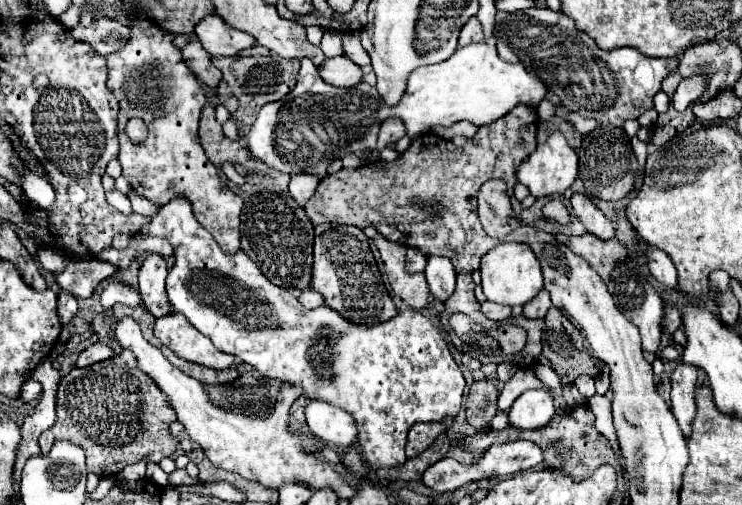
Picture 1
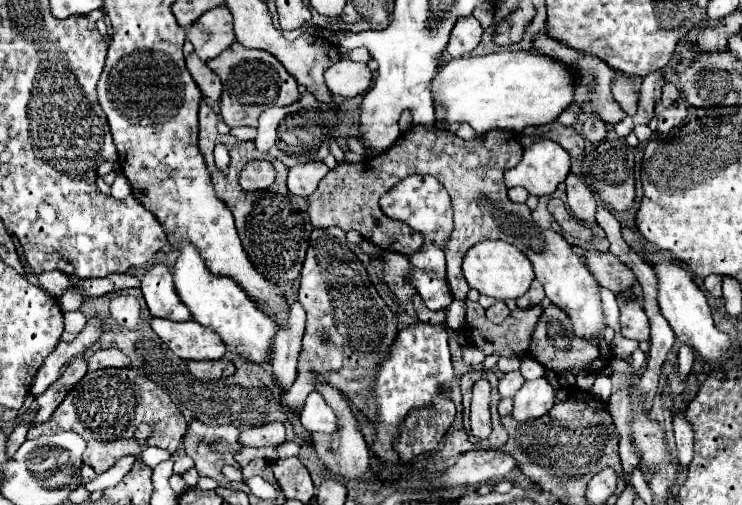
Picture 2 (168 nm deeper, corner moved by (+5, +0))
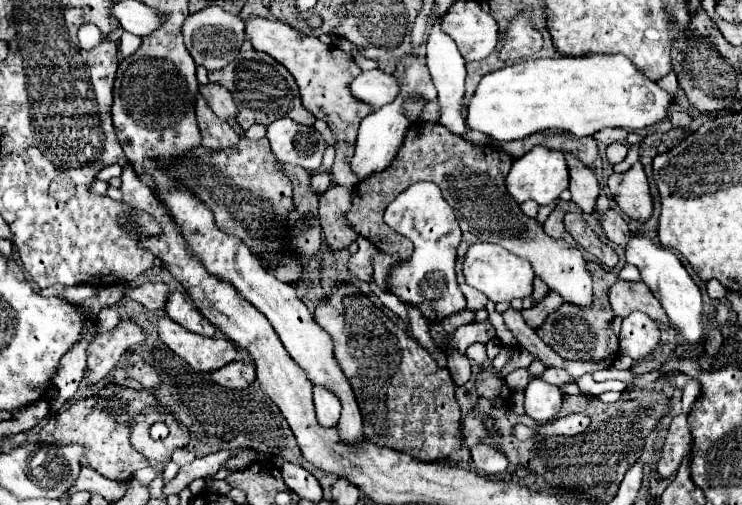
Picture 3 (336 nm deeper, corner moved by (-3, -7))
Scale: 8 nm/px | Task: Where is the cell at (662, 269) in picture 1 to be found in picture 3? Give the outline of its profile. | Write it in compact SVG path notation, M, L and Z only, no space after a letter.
M610 209L604 217L598 217L598 221L602 223L602 229L606 233L606 237L618 245L628 245L628 239L634 237L634 233L628 229L628 223L614 211Z

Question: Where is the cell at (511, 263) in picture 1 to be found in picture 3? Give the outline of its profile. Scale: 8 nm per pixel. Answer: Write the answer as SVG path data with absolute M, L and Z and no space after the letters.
M474 243L464 259L464 277L466 283L478 291L482 291L490 301L502 303L502 301L512 301L512 299L524 299L532 295L532 281L534 281L534 271L530 267L530 261L512 255L504 247L496 243Z

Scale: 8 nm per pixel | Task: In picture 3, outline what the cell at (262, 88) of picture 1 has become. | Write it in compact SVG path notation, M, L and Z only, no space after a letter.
M246 41L240 49L240 55L228 63L224 69L220 71L210 71L208 79L212 83L220 83L224 85L232 97L234 103L238 105L238 125L242 129L252 127L254 123L260 125L268 125L280 117L290 117L298 123L306 123L306 125L314 125L316 117L304 109L302 101L300 101L300 93L298 93L298 85L294 81L294 77L290 75L290 71L286 67L282 67L278 61L274 61L270 55L254 51L250 41Z

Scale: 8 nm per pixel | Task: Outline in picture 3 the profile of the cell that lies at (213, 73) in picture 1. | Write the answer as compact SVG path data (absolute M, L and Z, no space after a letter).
M206 83L200 85L200 95L206 99L206 103L212 107L212 111L220 117L220 119L232 119L238 115L238 107L234 105L232 95L228 93L228 89L220 87L218 83Z

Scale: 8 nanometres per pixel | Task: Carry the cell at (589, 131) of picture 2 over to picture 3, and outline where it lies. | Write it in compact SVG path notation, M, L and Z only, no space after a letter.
M614 141L614 143L610 143L610 145L606 147L606 157L608 157L608 161L610 161L612 165L622 163L622 161L626 159L626 153L628 153L628 149L626 149L622 143L618 143L618 141Z

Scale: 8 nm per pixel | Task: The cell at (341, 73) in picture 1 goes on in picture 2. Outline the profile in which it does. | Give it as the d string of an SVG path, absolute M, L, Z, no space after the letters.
M342 58L332 68L328 68L326 84L334 96L354 98L358 94L364 94L370 88L372 72L368 64Z

